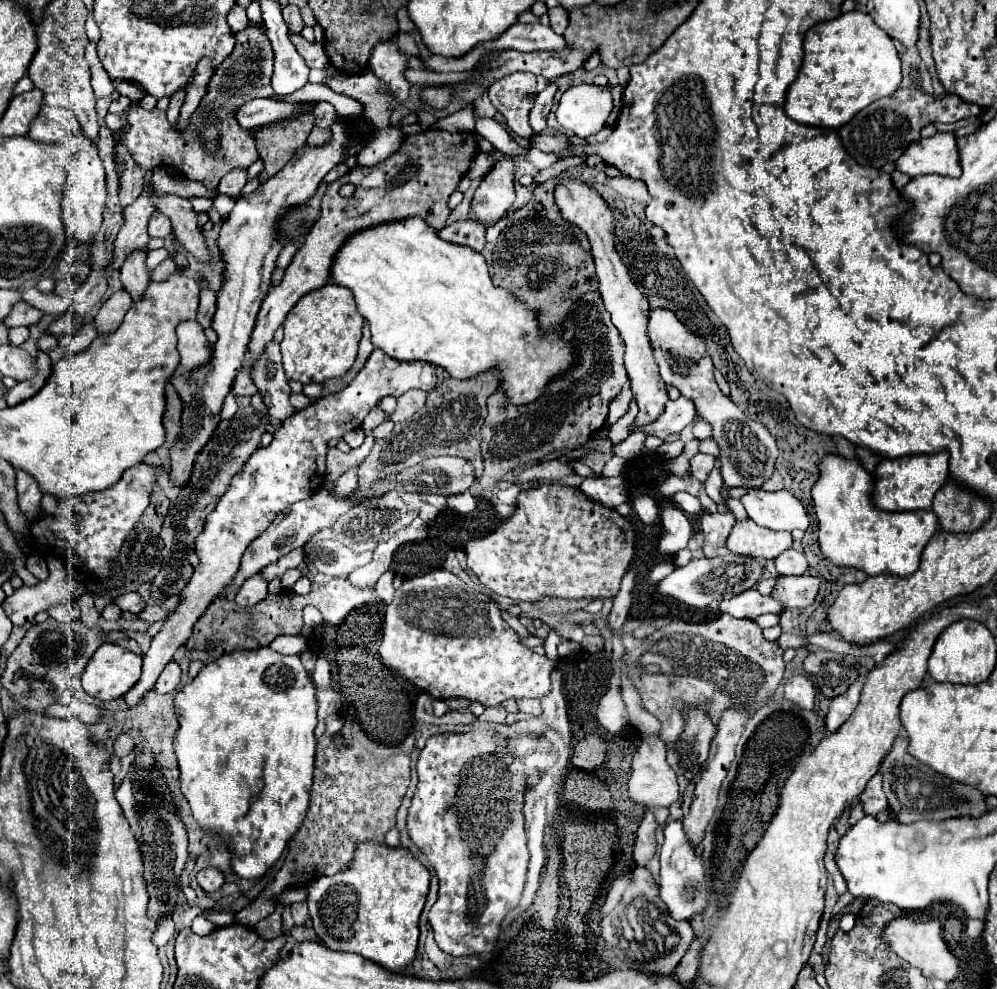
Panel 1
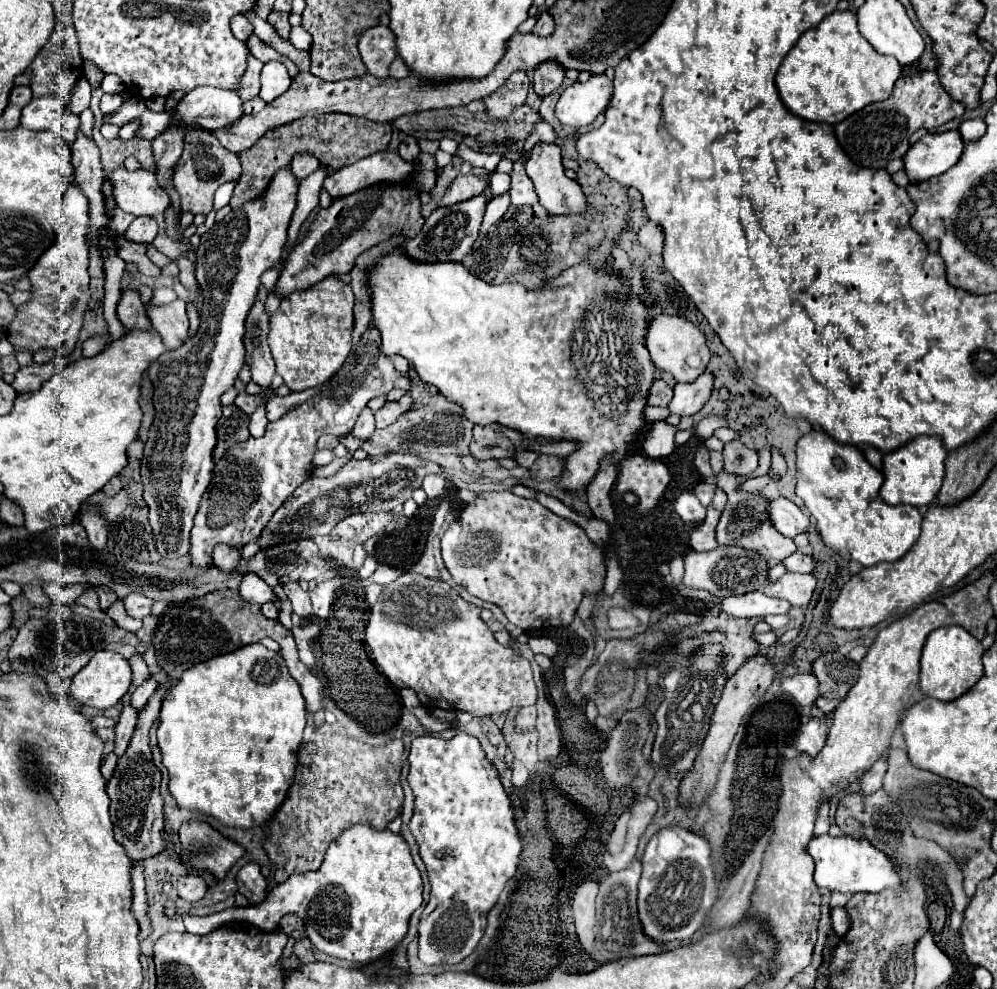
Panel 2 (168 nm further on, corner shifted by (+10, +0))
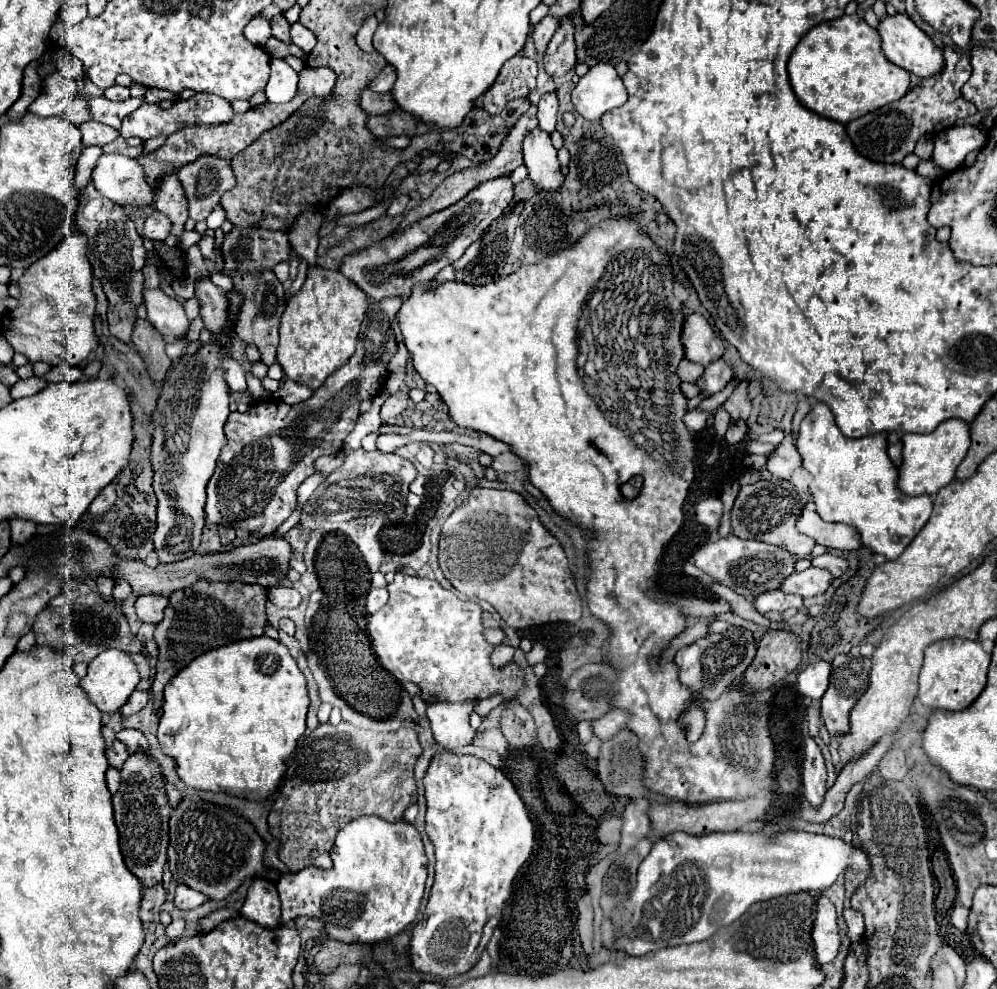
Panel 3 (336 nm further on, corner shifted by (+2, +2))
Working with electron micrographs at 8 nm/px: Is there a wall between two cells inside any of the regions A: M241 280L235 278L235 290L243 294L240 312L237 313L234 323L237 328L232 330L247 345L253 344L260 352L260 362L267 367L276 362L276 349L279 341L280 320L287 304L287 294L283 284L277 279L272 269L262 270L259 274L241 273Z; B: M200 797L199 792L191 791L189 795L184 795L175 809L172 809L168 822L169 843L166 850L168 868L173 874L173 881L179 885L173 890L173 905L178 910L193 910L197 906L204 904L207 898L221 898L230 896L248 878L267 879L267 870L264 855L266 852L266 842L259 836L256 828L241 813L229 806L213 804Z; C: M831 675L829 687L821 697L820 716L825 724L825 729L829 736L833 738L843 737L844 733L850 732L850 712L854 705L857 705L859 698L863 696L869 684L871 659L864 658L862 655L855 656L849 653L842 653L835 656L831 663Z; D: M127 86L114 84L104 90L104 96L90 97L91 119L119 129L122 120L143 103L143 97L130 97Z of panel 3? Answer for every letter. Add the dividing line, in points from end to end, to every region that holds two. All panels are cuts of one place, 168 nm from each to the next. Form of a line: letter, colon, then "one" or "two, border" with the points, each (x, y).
A: one
B: two, border (179, 884), (184, 883), (207, 897)
C: one
D: two, border (103, 96), (111, 100), (121, 100), (129, 97)

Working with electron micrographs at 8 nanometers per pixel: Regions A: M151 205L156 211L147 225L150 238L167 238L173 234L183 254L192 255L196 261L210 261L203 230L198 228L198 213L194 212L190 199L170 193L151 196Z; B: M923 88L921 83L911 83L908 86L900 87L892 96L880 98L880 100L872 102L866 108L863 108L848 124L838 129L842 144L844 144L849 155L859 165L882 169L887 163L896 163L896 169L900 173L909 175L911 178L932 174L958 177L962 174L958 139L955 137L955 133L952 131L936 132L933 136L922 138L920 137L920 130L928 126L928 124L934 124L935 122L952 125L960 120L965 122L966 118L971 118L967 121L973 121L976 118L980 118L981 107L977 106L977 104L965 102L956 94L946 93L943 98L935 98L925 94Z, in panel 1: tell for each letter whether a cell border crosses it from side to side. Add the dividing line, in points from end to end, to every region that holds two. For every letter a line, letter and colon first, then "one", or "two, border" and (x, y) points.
A: two, border (156, 211), (158, 210), (168, 218), (172, 233)
B: two, border (920, 137), (902, 152), (896, 162)

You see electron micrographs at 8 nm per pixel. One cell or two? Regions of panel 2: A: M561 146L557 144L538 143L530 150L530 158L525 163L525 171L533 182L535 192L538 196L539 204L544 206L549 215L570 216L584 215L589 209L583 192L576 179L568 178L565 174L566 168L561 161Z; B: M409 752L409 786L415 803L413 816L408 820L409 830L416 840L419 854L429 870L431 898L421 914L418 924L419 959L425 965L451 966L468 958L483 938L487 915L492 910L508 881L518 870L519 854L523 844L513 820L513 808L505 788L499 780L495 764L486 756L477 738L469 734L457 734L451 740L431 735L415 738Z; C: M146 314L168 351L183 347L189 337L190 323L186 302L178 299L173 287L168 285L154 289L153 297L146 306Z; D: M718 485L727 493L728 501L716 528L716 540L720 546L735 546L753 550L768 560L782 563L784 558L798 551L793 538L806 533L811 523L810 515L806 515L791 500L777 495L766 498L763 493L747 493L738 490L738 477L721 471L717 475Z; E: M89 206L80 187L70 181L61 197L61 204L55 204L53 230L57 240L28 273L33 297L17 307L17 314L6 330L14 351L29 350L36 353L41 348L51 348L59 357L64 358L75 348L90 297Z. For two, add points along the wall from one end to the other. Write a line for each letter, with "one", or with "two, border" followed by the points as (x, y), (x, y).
A: one
B: one
C: two, border (178, 299), (169, 303), (148, 305)
D: two, border (767, 498), (765, 502), (767, 504), (768, 519), (778, 532), (792, 539)
E: one

